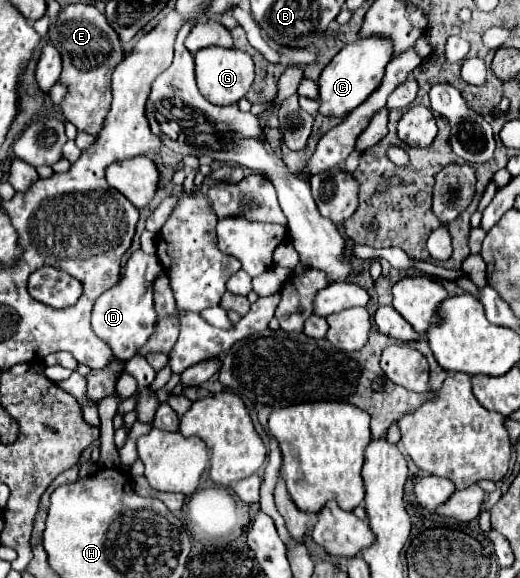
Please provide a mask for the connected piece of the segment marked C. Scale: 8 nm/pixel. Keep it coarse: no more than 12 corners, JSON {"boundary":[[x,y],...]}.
{"boundary":[[385,39],[343,47],[319,77],[319,113],[343,119],[381,83]]}

